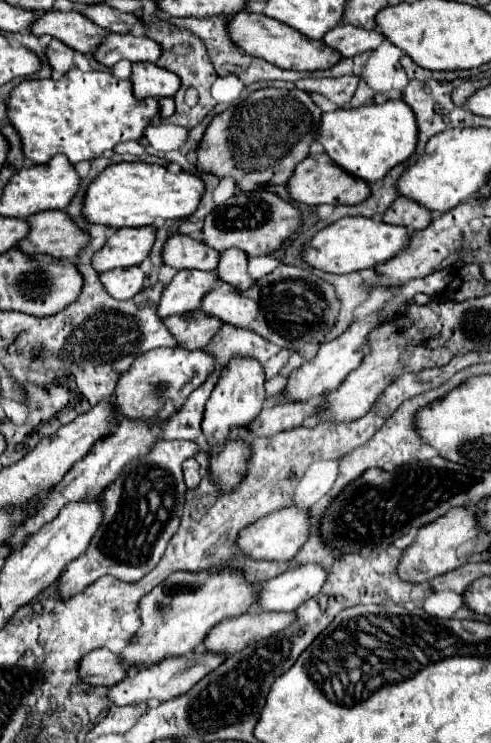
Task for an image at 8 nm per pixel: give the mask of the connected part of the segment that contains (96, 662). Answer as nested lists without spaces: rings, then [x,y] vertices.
[[[97,648],[79,662],[79,678],[91,686],[117,684],[125,678],[127,670],[127,664],[123,664],[119,656],[107,648]]]

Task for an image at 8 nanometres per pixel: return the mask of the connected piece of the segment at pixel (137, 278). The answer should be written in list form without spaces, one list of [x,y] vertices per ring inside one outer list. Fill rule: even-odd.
[[[131,266],[131,268],[115,268],[109,272],[101,274],[101,282],[107,288],[107,292],[117,298],[117,300],[127,300],[135,294],[139,294],[143,290],[143,280],[145,280],[145,272],[139,266]]]

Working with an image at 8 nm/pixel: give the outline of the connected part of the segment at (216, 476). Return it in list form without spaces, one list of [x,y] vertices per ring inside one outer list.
[[[233,358],[207,402],[201,428],[209,444],[209,476],[215,480],[219,492],[231,492],[243,478],[243,468],[247,468],[247,460],[251,458],[251,446],[249,440],[231,440],[231,428],[243,428],[243,424],[251,424],[251,420],[259,416],[265,402],[263,384],[265,374],[259,362],[251,358]]]

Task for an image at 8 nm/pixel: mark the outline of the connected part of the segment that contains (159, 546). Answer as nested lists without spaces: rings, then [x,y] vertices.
[[[159,440],[147,456],[125,466],[121,476],[103,492],[105,518],[89,548],[83,556],[73,560],[59,578],[59,600],[67,600],[83,592],[83,588],[103,574],[115,576],[123,582],[137,582],[157,566],[167,542],[179,528],[183,514],[185,492],[179,490],[181,462],[191,458],[197,450],[199,444],[189,440]]]

